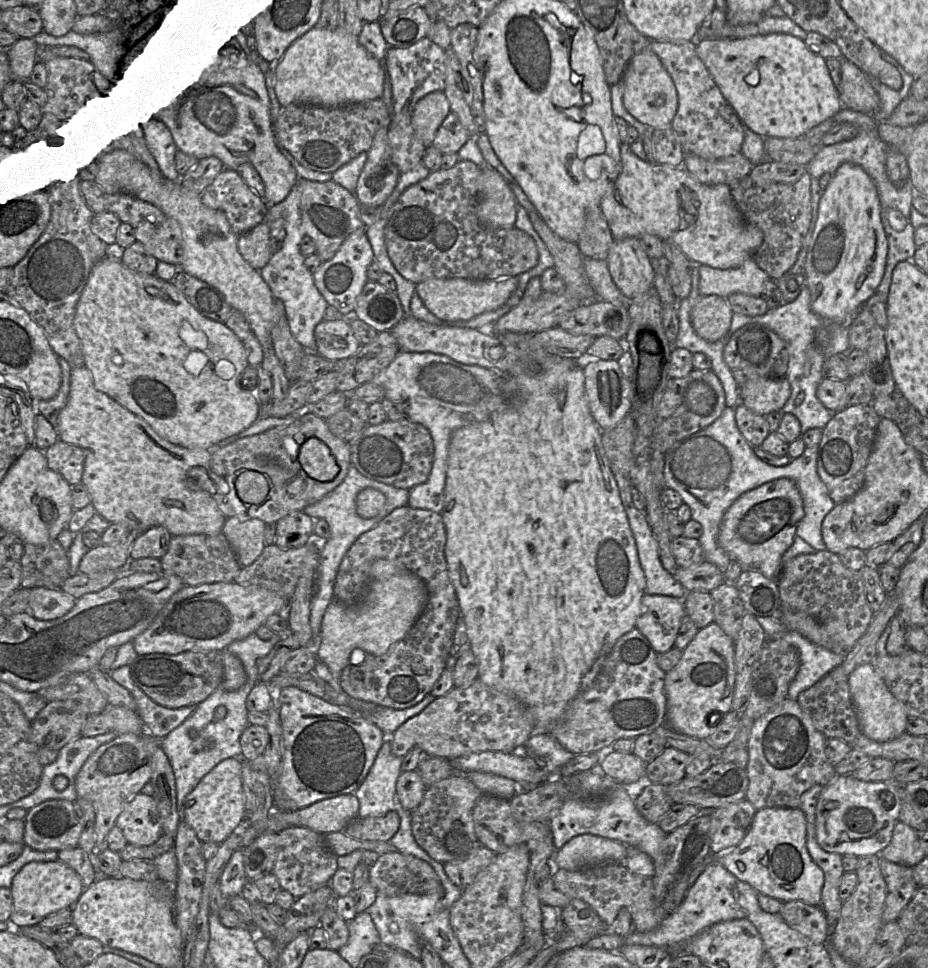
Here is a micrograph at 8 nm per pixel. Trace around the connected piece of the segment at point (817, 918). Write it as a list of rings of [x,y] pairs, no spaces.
[[[792,900],[783,902],[778,914],[789,927],[809,938],[813,943],[828,945],[830,925],[821,906]]]

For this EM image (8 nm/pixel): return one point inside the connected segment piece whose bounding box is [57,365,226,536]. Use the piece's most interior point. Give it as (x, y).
(134, 477)

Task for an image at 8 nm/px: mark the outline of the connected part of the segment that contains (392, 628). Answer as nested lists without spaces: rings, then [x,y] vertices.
[[[378,559],[371,567],[371,578],[362,601],[346,605],[334,599],[324,614],[319,642],[315,647],[316,656],[336,679],[350,663],[354,649],[362,649],[374,656],[385,654],[409,633],[426,607],[428,590],[425,582],[402,564]]]

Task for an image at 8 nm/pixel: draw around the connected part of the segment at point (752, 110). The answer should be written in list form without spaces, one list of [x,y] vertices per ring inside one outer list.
[[[791,34],[696,40],[696,52],[743,125],[761,137],[802,138],[813,127],[833,118],[842,109],[825,59],[810,51],[803,40]]]

